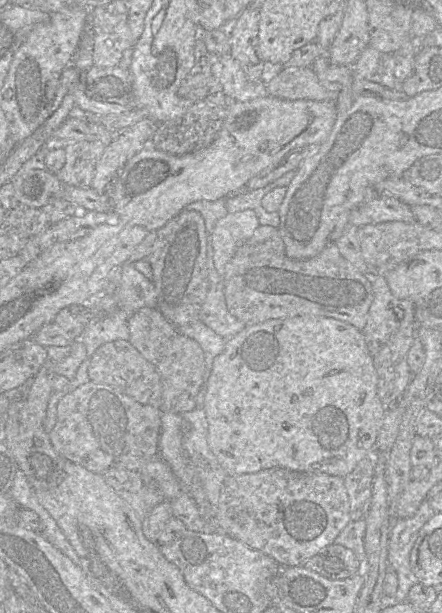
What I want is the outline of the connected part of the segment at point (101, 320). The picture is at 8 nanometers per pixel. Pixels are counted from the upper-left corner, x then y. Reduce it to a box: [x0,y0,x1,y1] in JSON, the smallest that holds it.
[65,262,157,395]

